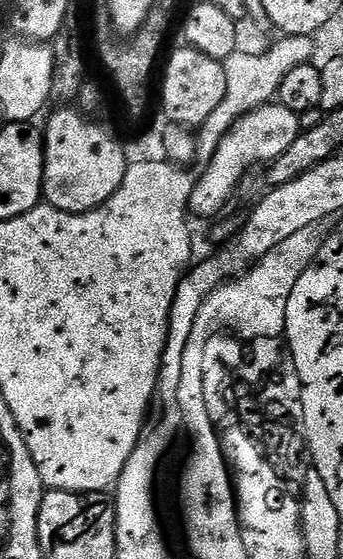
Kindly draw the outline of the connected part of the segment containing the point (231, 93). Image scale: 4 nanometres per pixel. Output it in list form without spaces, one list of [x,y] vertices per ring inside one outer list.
[[[289,34],[279,36],[272,46],[270,43],[261,52],[261,56],[249,56],[246,52],[235,52],[229,55],[222,62],[225,68],[225,100],[217,104],[209,120],[205,120],[205,124],[198,131],[196,159],[210,159],[217,151],[221,140],[225,139],[226,134],[239,120],[247,113],[270,103],[278,95],[284,76],[293,72],[293,68],[301,68],[301,64],[311,62],[314,47],[315,40],[312,35]]]

